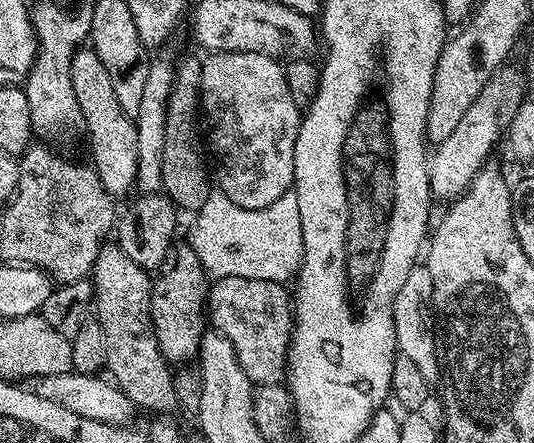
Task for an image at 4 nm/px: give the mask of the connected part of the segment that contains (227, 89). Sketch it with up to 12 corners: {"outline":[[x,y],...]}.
{"outline":[[278,58],[203,59],[214,182],[265,209],[292,190],[301,109]]}

